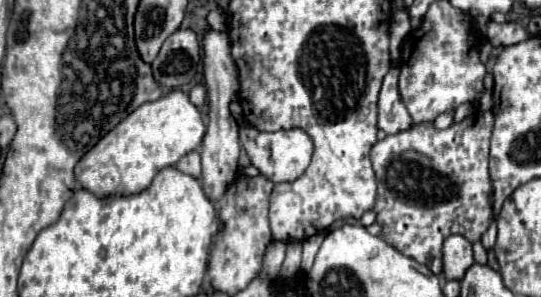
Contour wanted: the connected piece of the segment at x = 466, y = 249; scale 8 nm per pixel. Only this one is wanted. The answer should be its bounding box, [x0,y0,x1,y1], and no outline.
[443,234,473,280]

